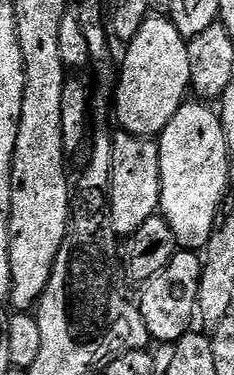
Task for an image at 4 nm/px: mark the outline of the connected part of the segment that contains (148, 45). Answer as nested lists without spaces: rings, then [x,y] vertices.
[[[151,17],[143,21],[143,29],[124,48],[125,60],[119,63],[119,78],[115,88],[115,119],[124,130],[137,135],[160,136],[186,102],[191,91],[191,61],[189,44],[179,33],[172,19]]]

